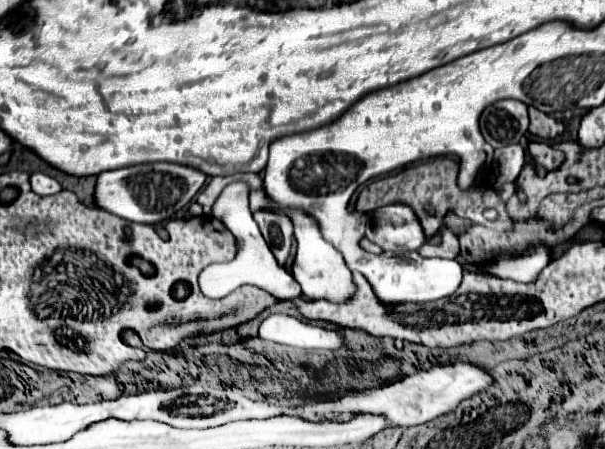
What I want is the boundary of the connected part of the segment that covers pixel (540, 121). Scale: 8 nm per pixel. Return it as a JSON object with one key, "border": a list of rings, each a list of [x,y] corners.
{"border":[[[529,107],[529,117],[531,117],[529,131],[531,131],[531,135],[535,135],[535,137],[555,139],[555,137],[561,137],[563,131],[565,131],[565,125],[563,125],[563,123],[551,119],[549,115],[541,113],[541,111],[535,109],[535,107]]]}

